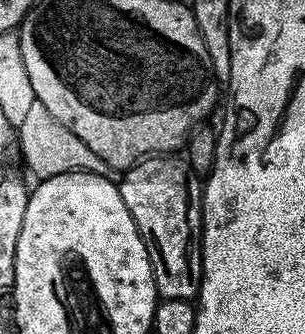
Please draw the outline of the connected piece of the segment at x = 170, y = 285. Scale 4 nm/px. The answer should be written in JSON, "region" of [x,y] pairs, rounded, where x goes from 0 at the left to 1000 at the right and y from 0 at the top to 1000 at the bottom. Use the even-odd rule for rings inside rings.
{"region":[[[521,458],[439,491],[397,527],[387,563],[446,662],[459,710],[498,781],[498,817],[531,895],[616,895],[646,886],[662,850],[662,566],[656,527],[623,503],[607,473],[570,458]]]}

